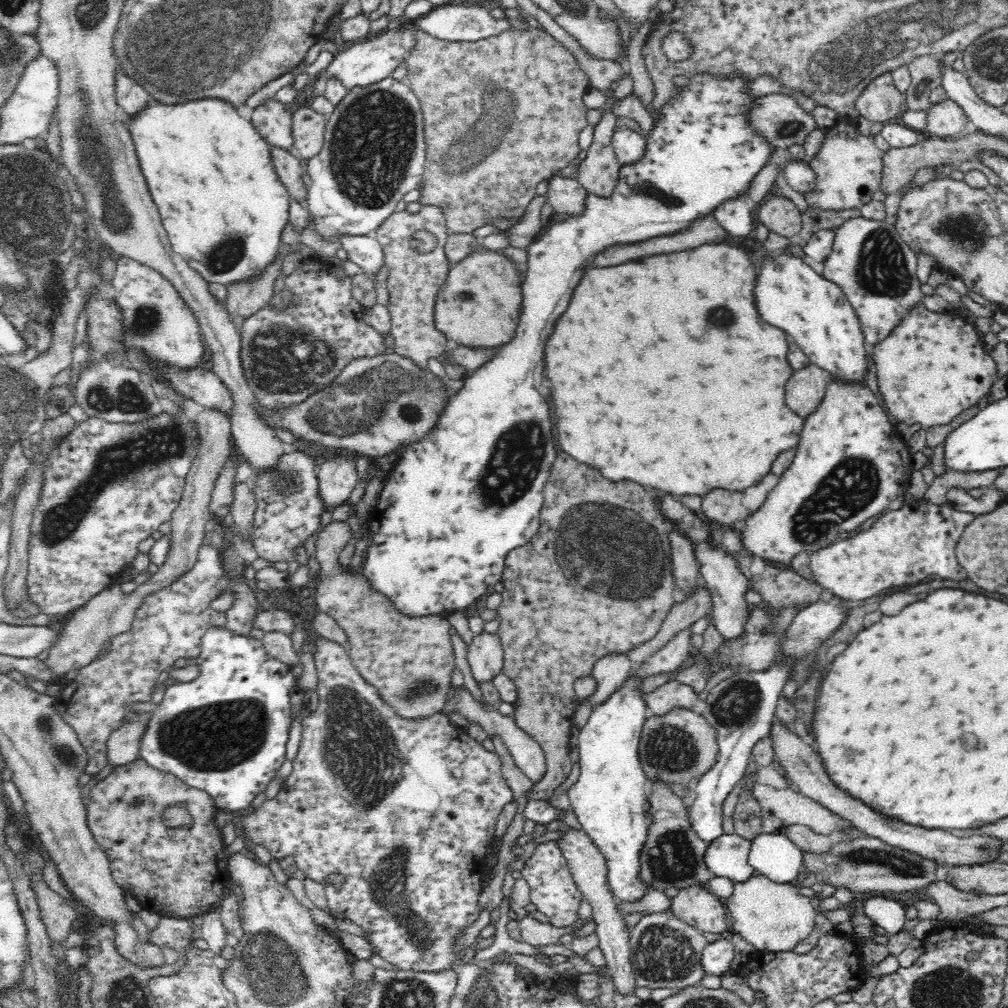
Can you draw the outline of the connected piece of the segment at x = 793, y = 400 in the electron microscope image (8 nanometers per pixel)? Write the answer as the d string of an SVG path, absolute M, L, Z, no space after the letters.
M814 363L792 372L786 382L786 402L788 406L804 418L820 404L824 396L827 380L832 375Z

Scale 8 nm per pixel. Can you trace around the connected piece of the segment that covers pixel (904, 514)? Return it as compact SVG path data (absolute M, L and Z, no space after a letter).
M915 500L911 505L902 506L898 510L888 511L879 516L868 530L851 533L848 540L838 540L830 546L810 553L810 568L815 582L834 595L851 602L864 602L882 594L892 586L914 584L922 578L936 575L936 578L948 580L964 580L965 570L958 563L955 550L958 540L976 515L956 510L951 504L933 505L923 500Z

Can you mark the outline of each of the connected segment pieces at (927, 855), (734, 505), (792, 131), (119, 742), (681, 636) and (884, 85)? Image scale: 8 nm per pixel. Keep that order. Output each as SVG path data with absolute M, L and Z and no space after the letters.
M774 718L768 735L770 735L775 760L779 760L784 770L786 770L785 777L794 789L807 798L812 798L815 802L825 806L839 817L849 820L866 836L874 837L890 846L917 854L926 860L932 861L938 867L972 866L994 862L1002 854L1002 846L1004 846L1005 840L998 837L974 834L974 836L958 838L958 836L954 836L954 834L945 830L924 830L924 828L916 828L916 826L896 822L894 818L888 818L884 814L876 814L868 806L864 806L864 804L856 802L854 798L848 797L844 794L844 790L840 790L833 784L824 772L820 757L812 752L810 745L804 743L801 737L794 734L791 727L784 725L784 721Z
M713 488L703 494L701 510L707 519L723 526L732 526L748 516L742 504L742 491L726 488Z
M787 93L759 98L759 104L753 109L752 122L775 148L803 145L808 134L818 129L814 116Z
M140 721L128 722L114 730L107 738L105 748L105 764L122 766L138 758L138 741L146 723Z
M688 625L674 633L672 638L667 640L666 644L663 644L662 648L640 668L635 665L633 669L638 670L639 674L643 674L644 678L678 669L688 658L690 648L692 648L690 640L692 640L692 628Z
M885 73L874 78L859 94L855 108L859 117L872 122L892 122L904 107L904 94L893 84L892 74Z

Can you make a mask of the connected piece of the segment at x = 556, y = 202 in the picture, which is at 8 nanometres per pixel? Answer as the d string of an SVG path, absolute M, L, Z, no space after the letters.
M554 174L546 182L548 182L548 190L544 197L552 205L556 222L560 222L570 214L582 212L587 190L577 178Z

